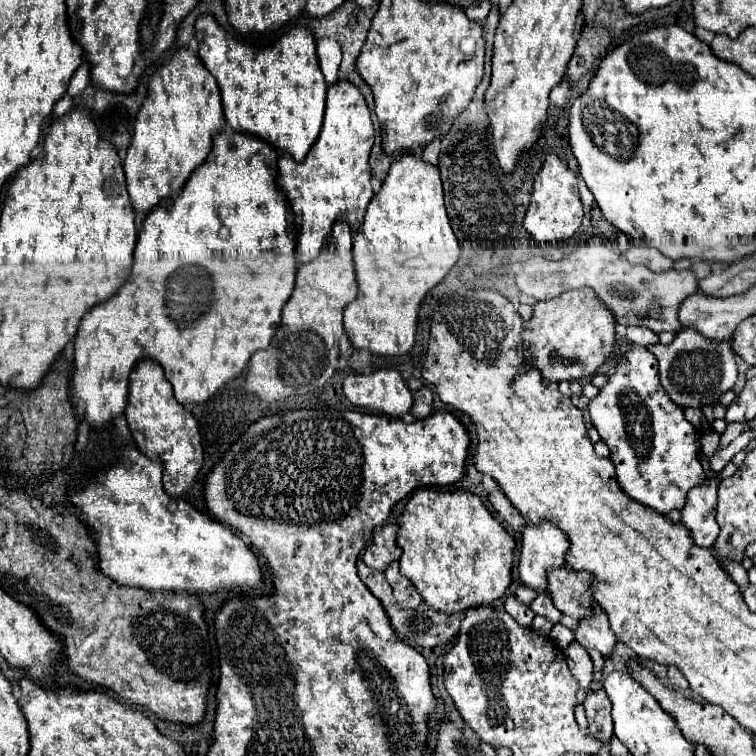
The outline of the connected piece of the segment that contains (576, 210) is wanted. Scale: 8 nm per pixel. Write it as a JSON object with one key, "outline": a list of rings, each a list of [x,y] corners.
{"outline":[[[546,154],[546,160],[532,186],[530,204],[524,216],[524,228],[542,248],[548,248],[550,242],[570,238],[580,224],[582,224],[582,202],[578,194],[576,174],[556,154]]]}

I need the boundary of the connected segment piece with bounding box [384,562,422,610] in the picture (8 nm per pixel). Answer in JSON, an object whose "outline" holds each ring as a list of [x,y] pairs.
{"outline":[[[392,562],[386,570],[384,570],[384,576],[386,580],[390,582],[392,590],[394,590],[394,596],[398,600],[398,606],[404,608],[404,610],[414,610],[418,608],[418,604],[422,602],[422,596],[418,594],[418,590],[414,588],[414,584],[400,574],[398,570],[398,562]]]}

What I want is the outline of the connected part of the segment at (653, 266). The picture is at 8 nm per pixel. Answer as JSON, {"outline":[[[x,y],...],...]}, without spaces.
{"outline":[[[632,246],[626,252],[626,258],[630,264],[644,264],[652,272],[664,272],[672,268],[672,260],[662,256],[658,250],[648,248],[648,246]]]}

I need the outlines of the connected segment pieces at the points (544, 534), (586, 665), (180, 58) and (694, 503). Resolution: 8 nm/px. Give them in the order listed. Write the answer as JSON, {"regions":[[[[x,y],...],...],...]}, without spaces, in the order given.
{"regions":[[[[542,522],[540,526],[526,524],[522,530],[522,550],[520,550],[520,580],[526,586],[536,590],[548,588],[546,572],[552,566],[564,566],[564,554],[568,552],[566,534],[552,526],[550,522]]],[[[576,640],[566,648],[566,662],[568,662],[568,668],[570,668],[572,676],[578,680],[580,688],[588,690],[588,686],[592,682],[594,666],[592,666],[592,660],[590,660],[588,652],[582,646],[578,646]]],[[[190,48],[176,50],[148,80],[148,96],[136,114],[134,136],[124,158],[134,210],[148,214],[162,200],[176,198],[194,168],[206,160],[212,148],[212,134],[222,132],[224,126],[226,118],[216,78]]],[[[726,464],[726,468],[716,478],[706,480],[706,486],[694,486],[694,490],[688,494],[686,506],[680,510],[682,524],[692,532],[692,538],[698,546],[710,548],[718,538],[720,528],[716,524],[716,488],[720,480],[734,472],[736,466]]]]}

